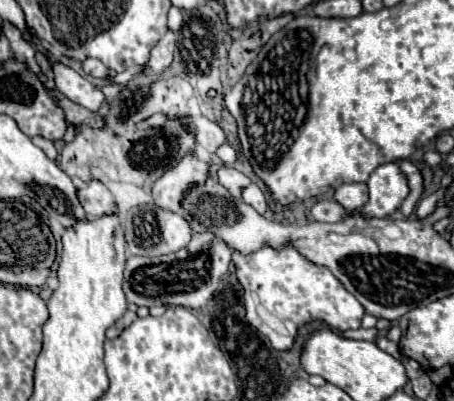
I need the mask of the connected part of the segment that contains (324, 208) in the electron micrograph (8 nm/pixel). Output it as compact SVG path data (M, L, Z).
M321 199L311 207L311 219L315 221L341 221L347 211L333 199Z

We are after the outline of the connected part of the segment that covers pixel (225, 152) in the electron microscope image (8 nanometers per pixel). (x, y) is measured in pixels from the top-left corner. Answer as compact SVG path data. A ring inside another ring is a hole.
M227 143L217 149L217 155L219 155L219 159L221 159L225 165L233 165L235 159L237 159L237 151L235 151L231 145L227 145Z

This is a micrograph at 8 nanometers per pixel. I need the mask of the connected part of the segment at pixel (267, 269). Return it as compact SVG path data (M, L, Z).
M291 243L281 249L261 247L255 253L233 253L237 267L237 279L243 287L245 319L267 339L275 351L291 351L299 333L299 327L311 321L323 321L333 331L359 329L365 309L351 295L343 283L327 269L305 259Z

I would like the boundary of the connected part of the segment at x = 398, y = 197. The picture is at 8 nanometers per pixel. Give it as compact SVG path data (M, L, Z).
M385 163L385 165L377 167L371 173L371 177L367 179L367 187L369 187L369 201L359 209L359 213L363 217L389 217L391 213L395 213L401 207L401 201L409 193L407 179L401 175L397 163Z

